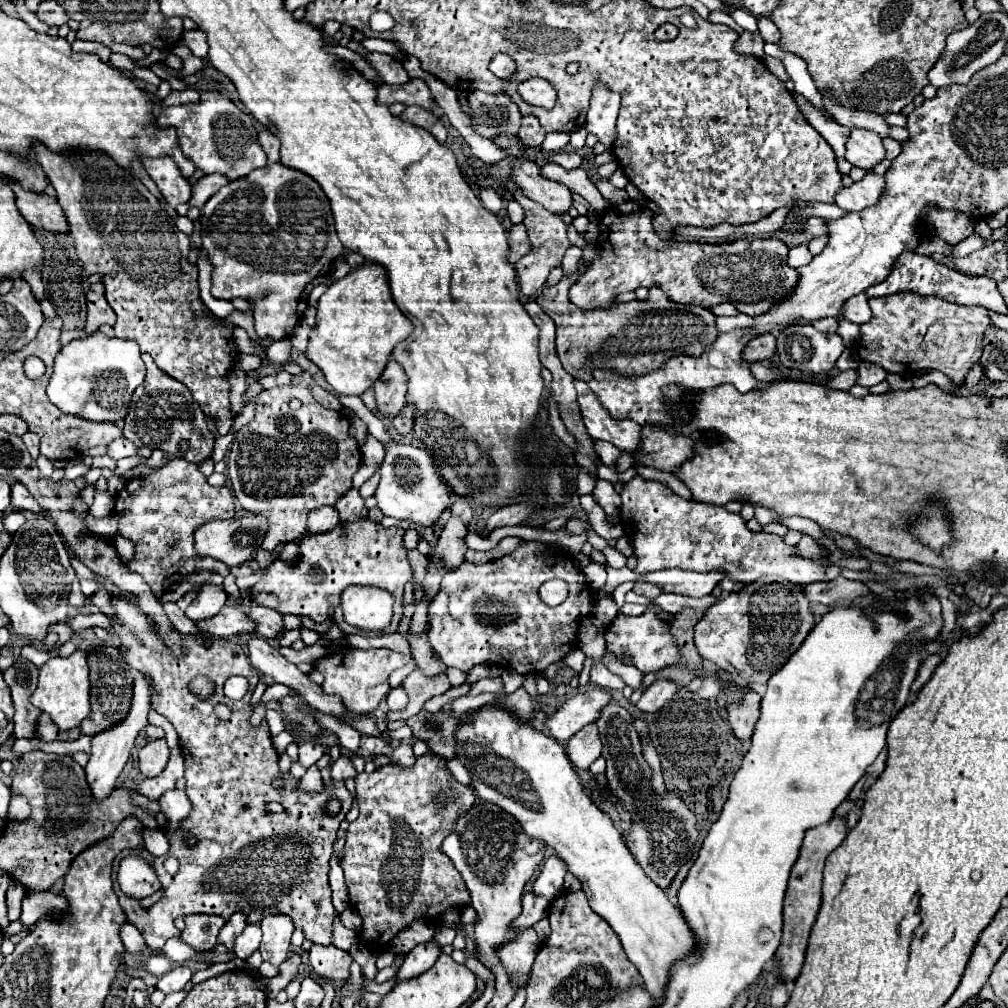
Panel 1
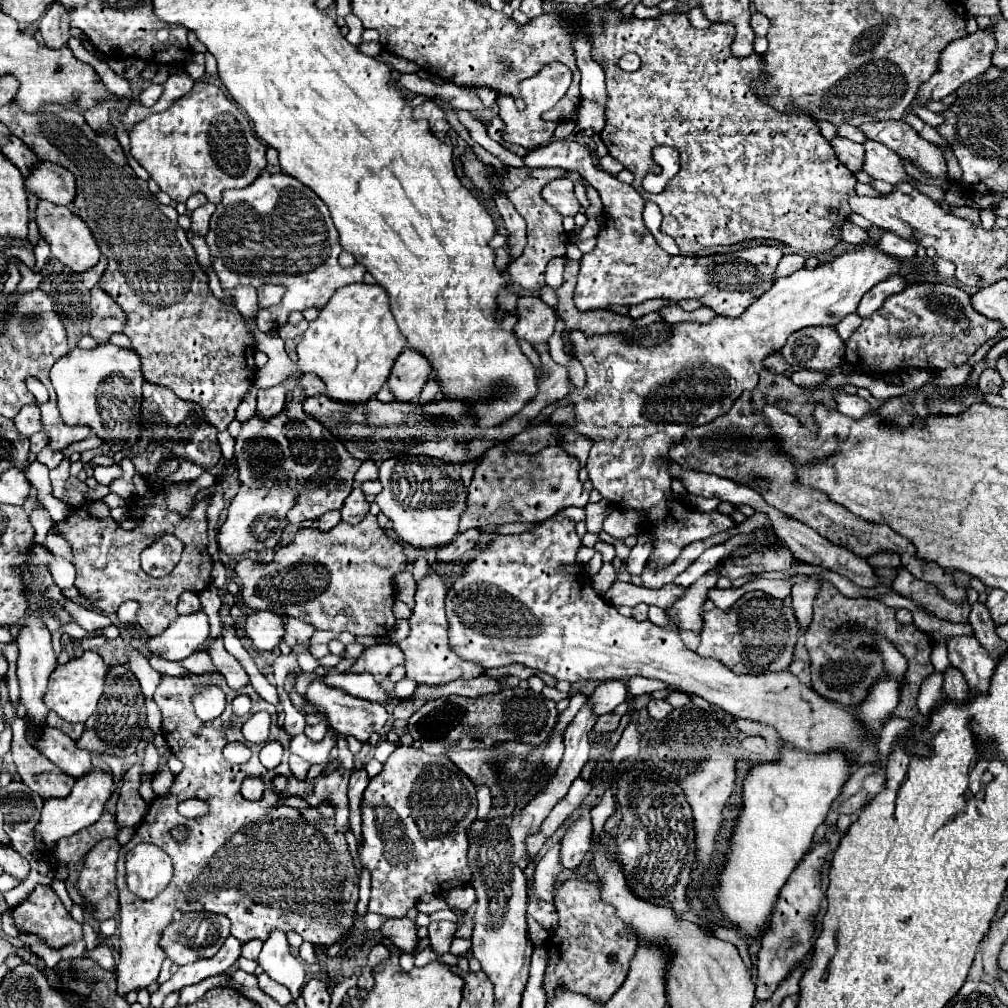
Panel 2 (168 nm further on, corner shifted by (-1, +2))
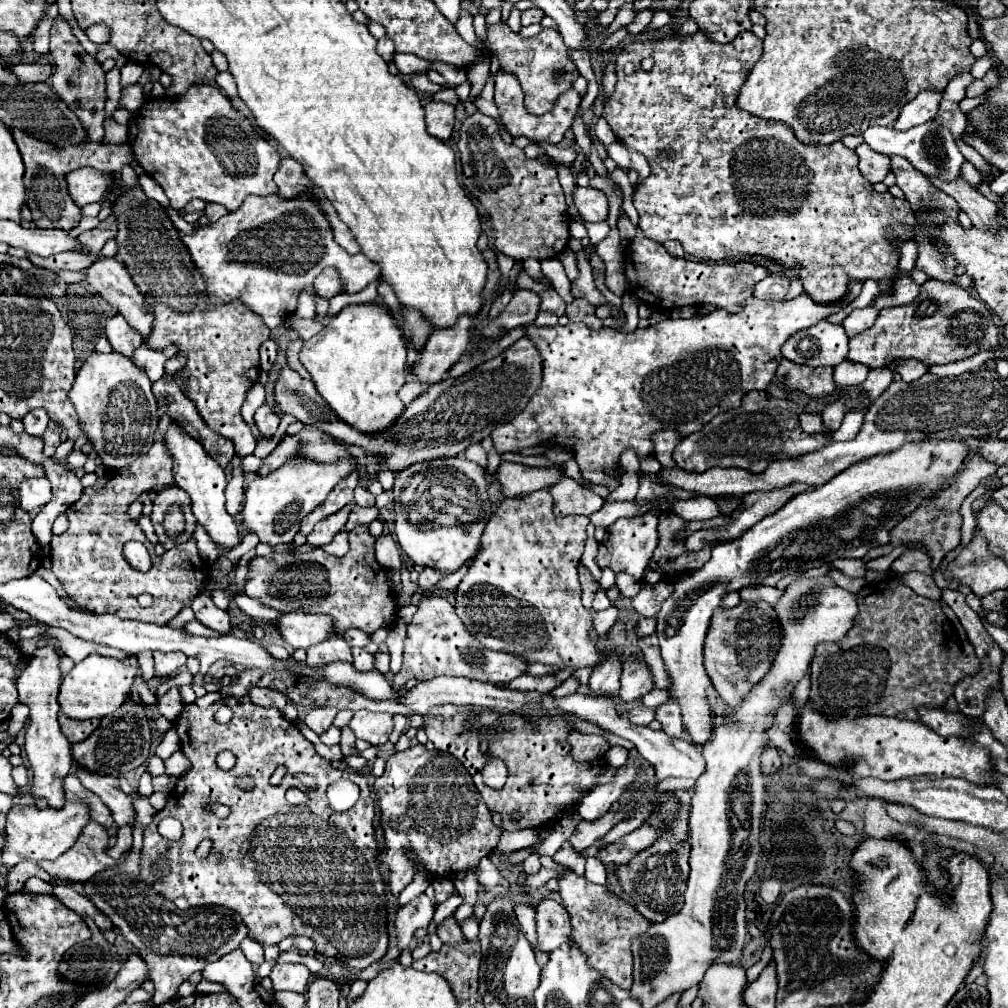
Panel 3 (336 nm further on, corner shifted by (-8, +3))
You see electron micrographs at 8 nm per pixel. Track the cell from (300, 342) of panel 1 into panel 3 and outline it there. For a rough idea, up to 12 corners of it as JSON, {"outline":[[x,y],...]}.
{"outline":[[306,286],[298,296],[294,314],[298,318],[314,318],[314,288]]}

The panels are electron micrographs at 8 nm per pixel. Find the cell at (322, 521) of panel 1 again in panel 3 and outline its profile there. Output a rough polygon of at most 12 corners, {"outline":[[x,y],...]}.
{"outline":[[352,506],[320,520],[308,534],[312,546],[330,544]]}

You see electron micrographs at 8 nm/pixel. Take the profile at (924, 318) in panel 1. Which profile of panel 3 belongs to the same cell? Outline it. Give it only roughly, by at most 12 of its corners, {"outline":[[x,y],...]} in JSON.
{"outline":[[928,280],[916,302],[882,308],[848,360],[926,366],[998,346],[988,306]]}

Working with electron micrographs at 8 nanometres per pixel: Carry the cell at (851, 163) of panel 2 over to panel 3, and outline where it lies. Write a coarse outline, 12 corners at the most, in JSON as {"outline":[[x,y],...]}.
{"outline":[[858,146],[860,172],[870,182],[882,182],[890,158]]}

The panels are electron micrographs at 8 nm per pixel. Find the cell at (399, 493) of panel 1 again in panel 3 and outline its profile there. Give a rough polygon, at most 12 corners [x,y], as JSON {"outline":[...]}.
{"outline":[[396,504],[395,537],[418,566],[444,576],[482,550],[486,526],[410,524]]}

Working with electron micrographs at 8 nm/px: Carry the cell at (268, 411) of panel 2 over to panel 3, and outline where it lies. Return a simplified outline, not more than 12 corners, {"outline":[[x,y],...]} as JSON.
{"outline":[[268,404],[256,412],[254,420],[264,438],[278,430],[280,416]]}

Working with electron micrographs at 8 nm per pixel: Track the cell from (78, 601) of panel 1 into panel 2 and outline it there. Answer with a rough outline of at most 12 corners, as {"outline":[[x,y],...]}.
{"outline":[[53,557],[49,567],[59,589],[75,585],[71,561]]}

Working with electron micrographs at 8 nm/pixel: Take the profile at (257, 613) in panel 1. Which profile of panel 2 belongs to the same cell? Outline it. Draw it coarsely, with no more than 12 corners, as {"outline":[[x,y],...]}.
{"outline":[[283,615],[283,641],[293,647],[313,635],[307,623]]}

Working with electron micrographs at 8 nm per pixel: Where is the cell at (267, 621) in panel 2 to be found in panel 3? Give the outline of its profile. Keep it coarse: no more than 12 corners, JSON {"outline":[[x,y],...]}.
{"outline":[[290,612],[282,640],[310,648],[338,634],[328,616]]}

